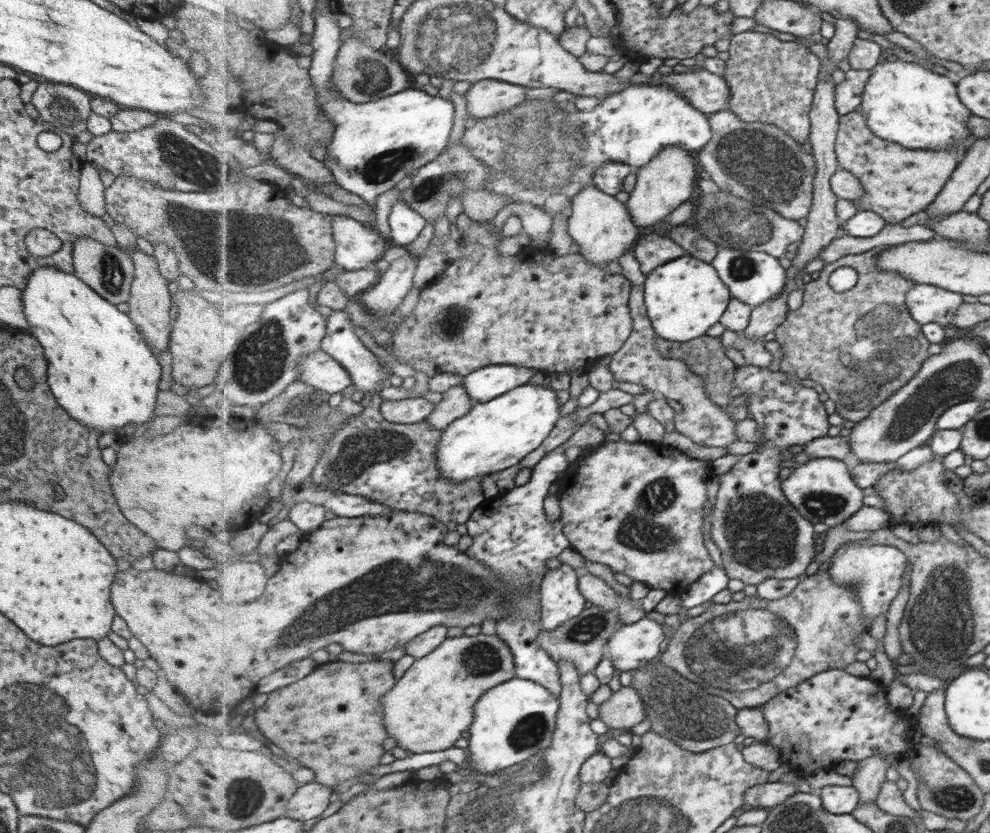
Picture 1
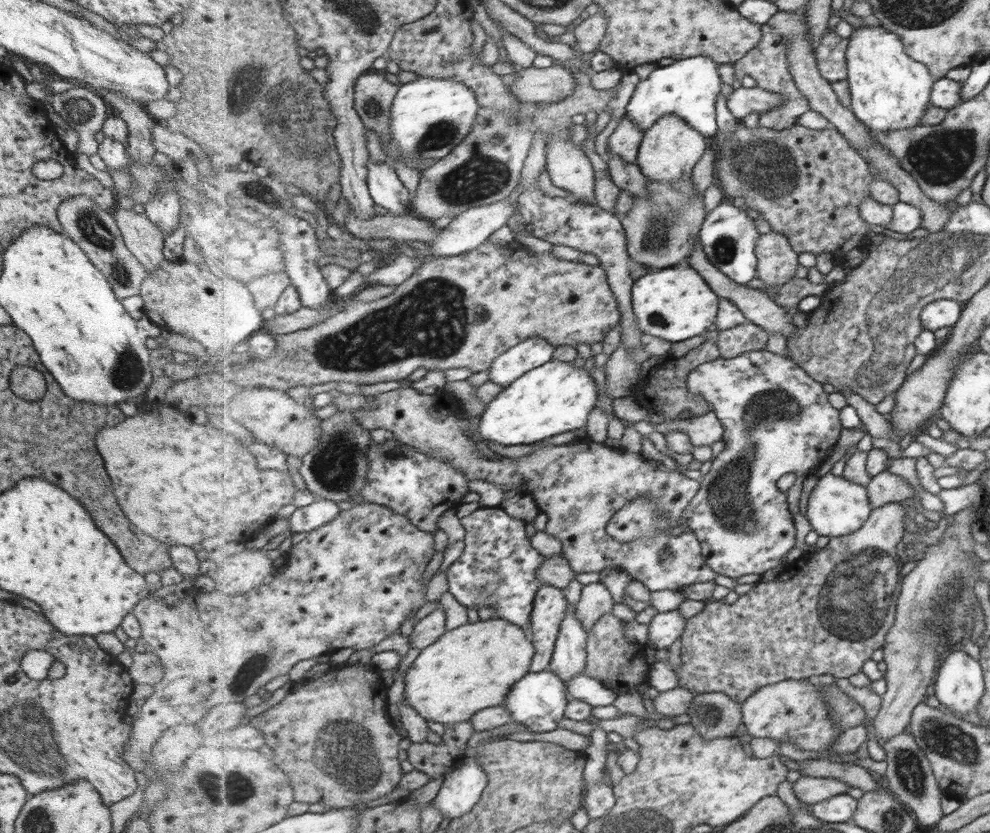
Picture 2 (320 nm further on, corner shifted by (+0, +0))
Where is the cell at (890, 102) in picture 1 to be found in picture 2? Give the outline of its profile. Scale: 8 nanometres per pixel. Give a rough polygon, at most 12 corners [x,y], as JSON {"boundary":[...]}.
{"boundary":[[881,25],[854,28],[852,109],[871,131],[913,129],[933,75]]}

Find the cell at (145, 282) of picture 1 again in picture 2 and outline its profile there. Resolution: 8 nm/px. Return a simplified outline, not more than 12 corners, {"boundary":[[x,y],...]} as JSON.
{"boundary":[[143,213],[112,217],[127,250],[147,273],[163,260],[164,232]]}

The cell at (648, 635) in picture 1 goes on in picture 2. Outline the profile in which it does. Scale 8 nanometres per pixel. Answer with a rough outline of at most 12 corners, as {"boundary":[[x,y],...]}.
{"boundary":[[680,610],[659,613],[648,640],[666,650],[686,630]]}

